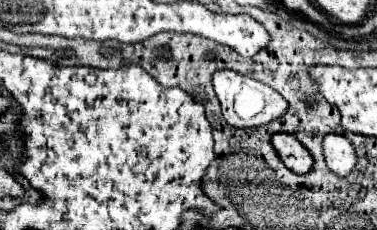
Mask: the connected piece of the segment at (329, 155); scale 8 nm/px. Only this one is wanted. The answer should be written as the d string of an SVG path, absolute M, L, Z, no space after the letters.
M328 134L324 138L324 156L330 170L338 176L348 176L356 164L354 148L350 146L350 140L346 136Z

